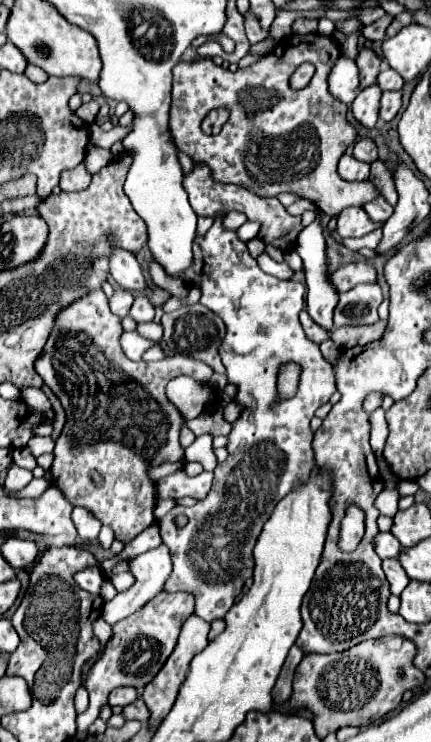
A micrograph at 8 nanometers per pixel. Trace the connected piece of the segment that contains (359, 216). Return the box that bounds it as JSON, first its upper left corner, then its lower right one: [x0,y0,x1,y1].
[336,207,376,237]

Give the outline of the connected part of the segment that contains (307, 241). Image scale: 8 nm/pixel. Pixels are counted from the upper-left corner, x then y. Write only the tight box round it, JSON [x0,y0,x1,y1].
[296,211,338,329]

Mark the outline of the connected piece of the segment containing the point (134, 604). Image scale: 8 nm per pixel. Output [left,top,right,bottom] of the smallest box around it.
[102,545,172,625]

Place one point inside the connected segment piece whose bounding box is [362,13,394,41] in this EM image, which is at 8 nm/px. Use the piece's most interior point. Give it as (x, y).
(375, 31)

